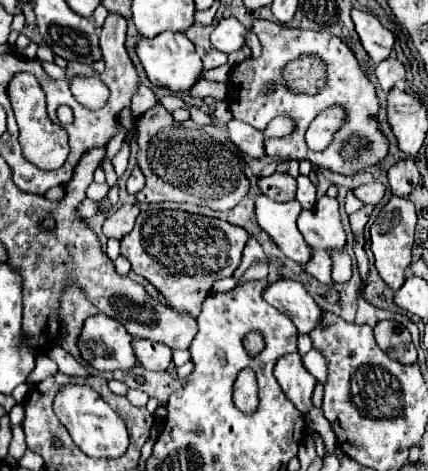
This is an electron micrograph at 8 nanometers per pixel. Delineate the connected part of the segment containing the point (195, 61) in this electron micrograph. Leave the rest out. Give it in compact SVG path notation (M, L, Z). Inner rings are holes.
M161 33L161 37L153 39L141 39L137 45L137 55L143 63L143 69L153 85L163 85L171 91L187 91L191 89L197 79L201 77L203 65L201 57L195 51L195 45L187 39L185 33Z

